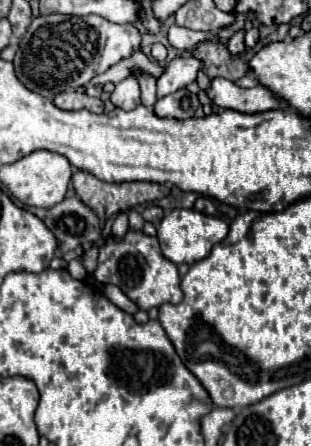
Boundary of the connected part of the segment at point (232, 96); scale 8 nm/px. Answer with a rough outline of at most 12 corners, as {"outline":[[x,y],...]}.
{"outline":[[211,78],[213,104],[245,114],[281,106],[267,88],[245,90],[227,78]]}

